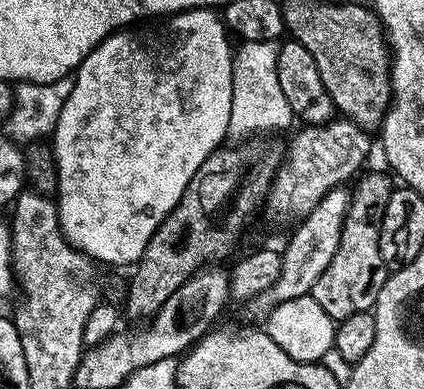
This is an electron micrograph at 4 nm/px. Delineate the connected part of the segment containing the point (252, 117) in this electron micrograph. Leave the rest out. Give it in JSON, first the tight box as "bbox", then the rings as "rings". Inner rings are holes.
{"bbox":[228,40,295,140],"rings":[[[275,40],[242,41],[231,58],[233,96],[229,99],[228,135],[235,140],[259,136],[261,132],[283,130],[295,117],[277,79],[277,56],[280,45]]]}

